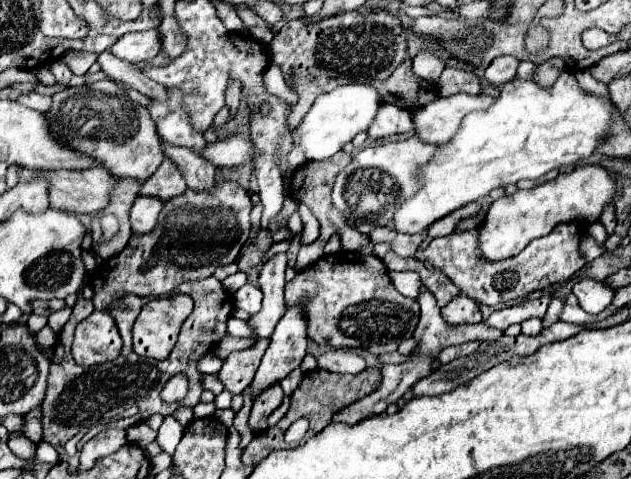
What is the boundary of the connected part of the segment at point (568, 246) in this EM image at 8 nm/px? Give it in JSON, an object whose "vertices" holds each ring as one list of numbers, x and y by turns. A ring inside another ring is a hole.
{"vertices":[[568,223,568,225,560,225,556,227,548,237,540,237,536,241,530,243,530,249,524,249,520,255,514,255,510,259,502,259,502,261,488,261,486,257,482,257,480,249,478,249,478,235,480,229,468,229,468,231,456,231,448,237,436,237,430,243,426,243,426,247,420,251,418,247,422,245,422,241,428,239,428,231,424,229,424,233,396,233,392,229,384,229,384,227,374,227,370,233,372,241,392,241,392,249,394,253,402,255,402,257,418,257,420,261,430,263,432,267,440,269,442,273,446,273,464,295,472,297,476,303,484,303,484,305,496,305,496,303,510,303,510,301,522,301,526,299,530,293,540,291,548,285,560,283,570,279,578,269,582,269,584,259,578,253,578,241,584,233,584,225,580,223]]}

